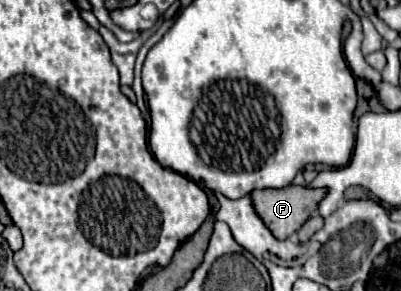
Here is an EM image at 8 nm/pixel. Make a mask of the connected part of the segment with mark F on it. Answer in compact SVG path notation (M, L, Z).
M288 185L282 189L258 189L252 193L256 213L276 239L292 237L318 209L328 189Z

